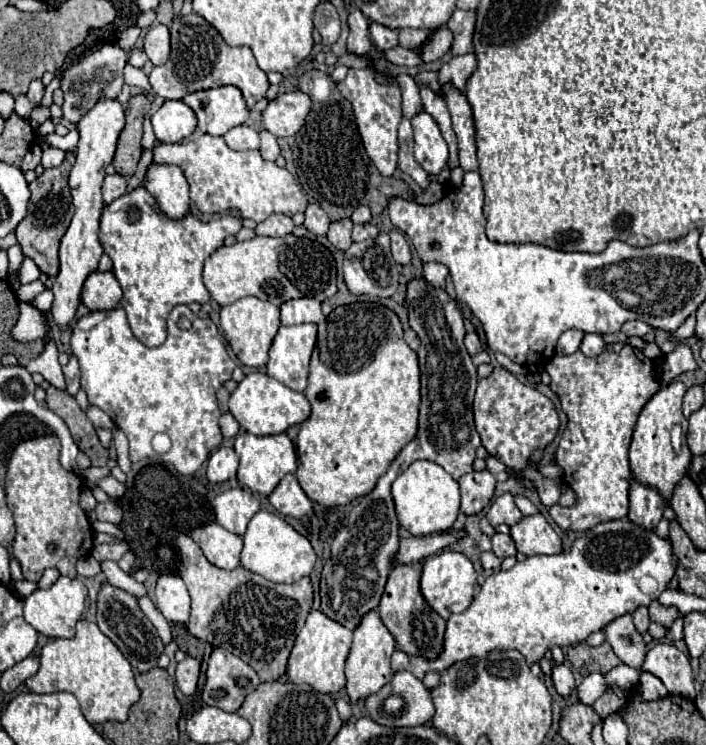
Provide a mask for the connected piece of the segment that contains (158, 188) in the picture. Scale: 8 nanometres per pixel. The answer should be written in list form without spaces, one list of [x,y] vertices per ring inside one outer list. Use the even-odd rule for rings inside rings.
[[[151,163],[145,173],[143,185],[157,199],[161,211],[171,219],[181,219],[189,211],[189,183],[181,167]]]

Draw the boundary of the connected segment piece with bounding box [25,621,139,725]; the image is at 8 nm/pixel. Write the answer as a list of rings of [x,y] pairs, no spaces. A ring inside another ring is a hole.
[[[79,621],[73,639],[51,639],[41,651],[41,667],[37,675],[27,679],[25,685],[33,693],[67,691],[75,695],[81,703],[85,719],[91,725],[105,721],[127,721],[131,705],[139,701],[139,689],[135,685],[135,673],[129,661],[91,621]]]

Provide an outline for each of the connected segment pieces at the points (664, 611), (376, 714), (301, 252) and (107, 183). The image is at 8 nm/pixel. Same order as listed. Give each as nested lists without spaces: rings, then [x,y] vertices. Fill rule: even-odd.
[[[657,599],[649,605],[649,619],[663,625],[663,627],[671,627],[671,623],[679,617],[679,609],[677,607],[665,607],[661,605]]]
[[[399,671],[393,675],[391,683],[387,683],[379,693],[369,695],[365,705],[371,713],[371,719],[387,725],[387,727],[415,727],[431,721],[435,707],[431,701],[431,691],[423,685],[421,679],[411,675],[409,671]],[[389,695],[399,695],[405,701],[405,707],[397,713],[385,713],[383,701]]]
[[[285,235],[285,237],[255,237],[251,241],[243,241],[243,243],[235,243],[231,247],[221,247],[217,249],[207,261],[205,261],[205,269],[203,269],[203,283],[207,287],[207,291],[211,293],[211,297],[221,305],[231,305],[237,299],[243,297],[257,297],[257,299],[267,299],[273,305],[283,305],[289,299],[295,297],[315,297],[319,301],[325,301],[329,297],[333,297],[337,293],[337,285],[335,285],[335,261],[329,249],[325,249],[319,241],[311,241],[311,239],[299,239],[293,235]]]
[[[119,173],[115,175],[107,175],[103,181],[103,201],[109,205],[111,201],[115,201],[117,197],[125,195],[127,191],[127,179]]]

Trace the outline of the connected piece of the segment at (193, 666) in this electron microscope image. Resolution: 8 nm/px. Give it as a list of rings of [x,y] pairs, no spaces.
[[[187,657],[177,665],[175,679],[177,679],[177,687],[181,689],[183,695],[193,695],[195,693],[197,677],[199,677],[199,661],[197,659]]]

